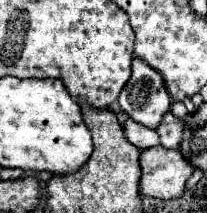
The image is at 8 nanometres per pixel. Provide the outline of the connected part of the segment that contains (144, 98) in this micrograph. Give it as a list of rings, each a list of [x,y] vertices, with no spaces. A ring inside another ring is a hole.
[[[140,59],[132,61],[132,77],[118,97],[120,107],[130,119],[156,129],[170,109],[172,97],[168,95],[160,73]]]

